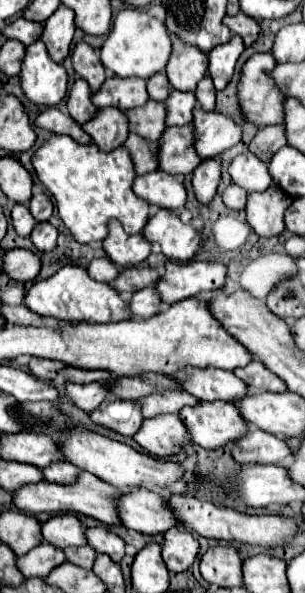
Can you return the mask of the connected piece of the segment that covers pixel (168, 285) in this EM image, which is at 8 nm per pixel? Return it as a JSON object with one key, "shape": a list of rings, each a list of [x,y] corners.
{"shape":[[[167,261],[165,275],[159,277],[155,289],[163,303],[171,305],[203,291],[215,291],[225,285],[225,265],[205,261]]]}

